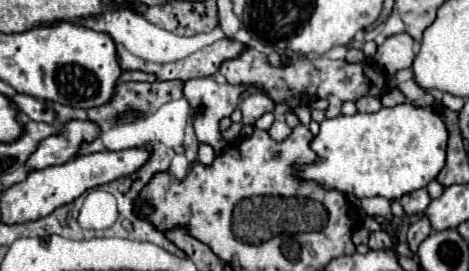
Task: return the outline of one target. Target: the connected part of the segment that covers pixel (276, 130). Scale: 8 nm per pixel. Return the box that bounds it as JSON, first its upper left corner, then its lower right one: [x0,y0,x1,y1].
[268,121,292,141]

